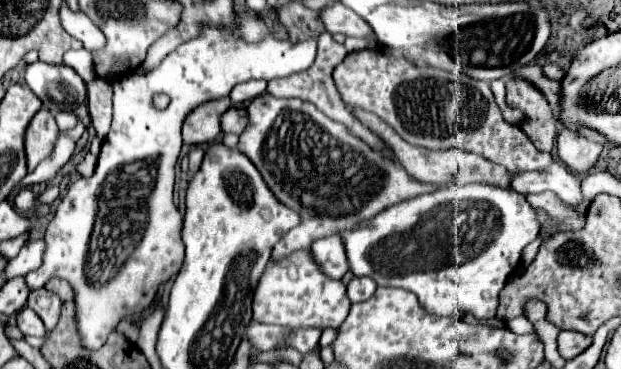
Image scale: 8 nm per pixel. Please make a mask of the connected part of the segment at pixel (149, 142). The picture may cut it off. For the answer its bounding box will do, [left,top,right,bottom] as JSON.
[25,20,317,350]

